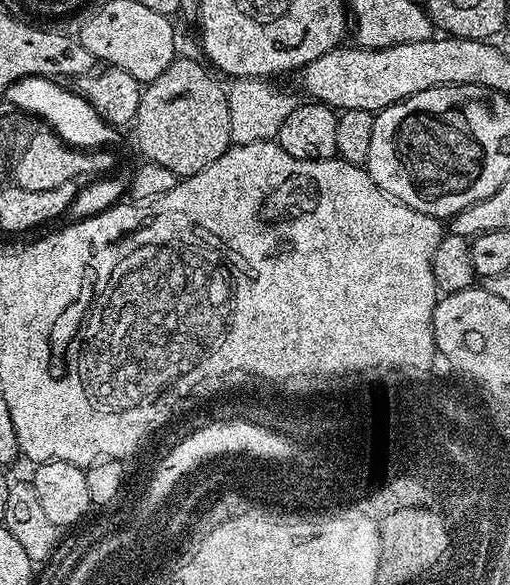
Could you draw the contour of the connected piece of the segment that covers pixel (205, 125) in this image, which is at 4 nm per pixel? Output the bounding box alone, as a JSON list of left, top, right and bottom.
[135,58,231,179]

